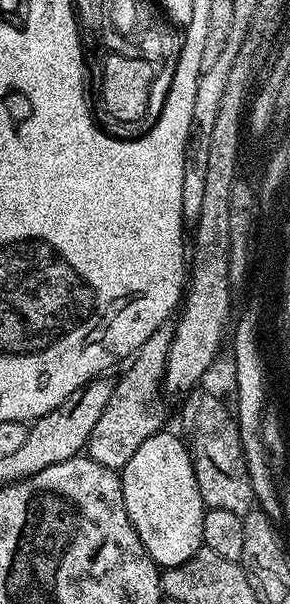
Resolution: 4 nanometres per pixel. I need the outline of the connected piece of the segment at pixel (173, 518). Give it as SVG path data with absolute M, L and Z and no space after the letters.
M160 430L153 433L141 446L137 446L137 454L129 458L127 465L121 469L123 481L123 497L125 498L125 510L145 546L145 550L155 559L160 569L181 566L193 554L203 547L203 514L205 505L195 477L195 462L192 453L168 430Z

